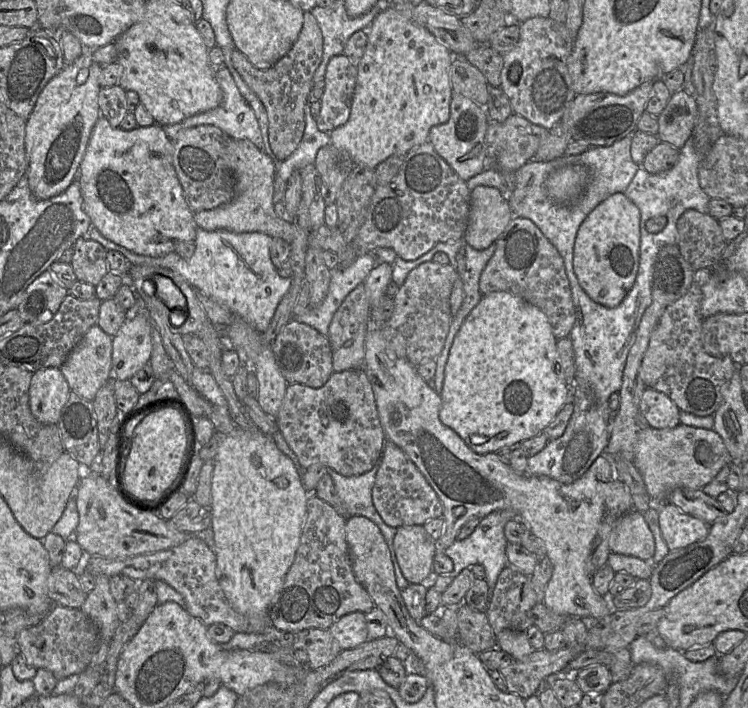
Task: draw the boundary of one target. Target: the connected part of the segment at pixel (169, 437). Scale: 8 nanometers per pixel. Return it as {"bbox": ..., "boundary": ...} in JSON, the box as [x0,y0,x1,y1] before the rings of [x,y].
{"bbox":[125,407,188,500],"boundary":[[[167,407],[147,417],[134,431],[129,455],[125,461],[126,488],[136,497],[157,500],[177,478],[188,446],[188,432],[183,415]]]}

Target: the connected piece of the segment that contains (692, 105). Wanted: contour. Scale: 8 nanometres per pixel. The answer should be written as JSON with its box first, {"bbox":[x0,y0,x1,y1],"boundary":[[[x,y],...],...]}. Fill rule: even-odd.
{"bbox":[656,87,697,150],"boundary":[[[682,87],[671,93],[665,108],[656,117],[658,139],[678,150],[681,149],[692,135],[697,114],[695,99],[686,89]]]}

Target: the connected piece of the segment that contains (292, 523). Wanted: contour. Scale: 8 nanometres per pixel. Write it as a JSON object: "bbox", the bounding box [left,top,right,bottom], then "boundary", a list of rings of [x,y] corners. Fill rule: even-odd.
{"bbox":[211,427,309,618],"boundary":[[[238,427],[228,435],[221,435],[217,454],[213,459],[211,478],[211,528],[216,555],[216,577],[231,607],[247,618],[264,618],[279,593],[300,543],[306,520],[309,492],[302,481],[302,471],[279,450],[272,436],[259,429]],[[258,455],[261,465],[256,467],[251,458]]]}

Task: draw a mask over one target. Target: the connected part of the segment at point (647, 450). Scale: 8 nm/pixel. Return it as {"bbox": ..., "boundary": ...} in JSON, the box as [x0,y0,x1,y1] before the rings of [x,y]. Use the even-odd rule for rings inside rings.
{"bbox":[634,423,732,504],"boundary":[[[679,423],[674,428],[656,429],[646,427],[638,433],[634,464],[640,472],[653,504],[666,503],[669,493],[675,488],[702,489],[718,472],[732,462],[732,458],[721,437],[713,429],[697,428]]]}

